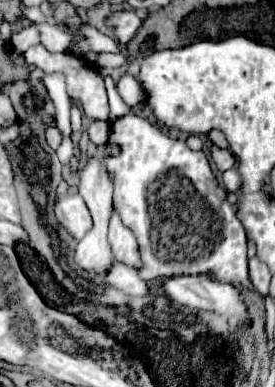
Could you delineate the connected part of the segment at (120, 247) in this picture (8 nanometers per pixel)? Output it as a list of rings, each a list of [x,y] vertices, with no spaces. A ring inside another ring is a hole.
[[[113,212],[111,216],[109,242],[111,242],[111,250],[117,262],[123,262],[125,266],[131,266],[135,270],[143,266],[143,262],[139,262],[139,244],[135,242],[135,236],[131,234],[131,230],[123,226],[117,212]]]

